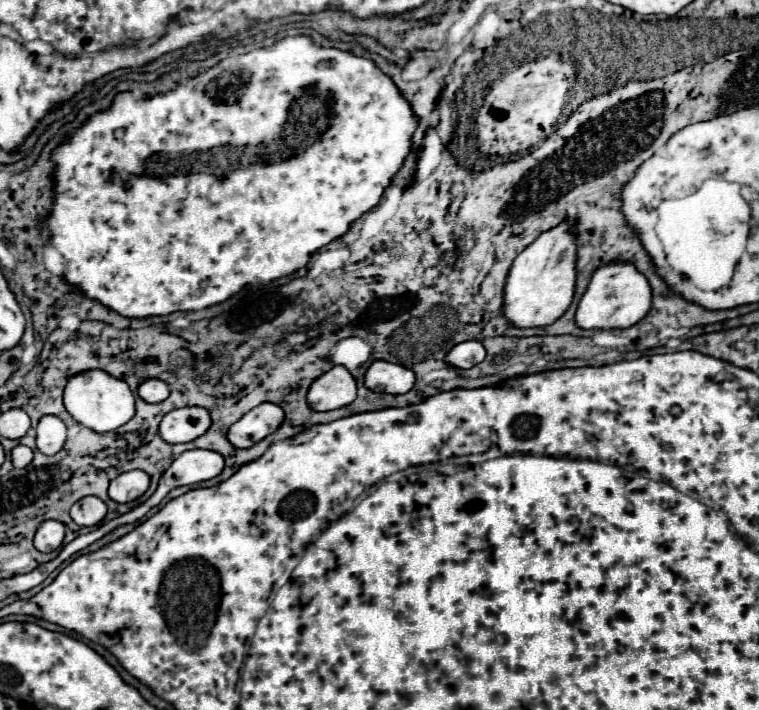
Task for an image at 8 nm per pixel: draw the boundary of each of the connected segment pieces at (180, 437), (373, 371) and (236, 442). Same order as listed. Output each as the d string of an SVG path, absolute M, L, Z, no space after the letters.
M185 406L165 414L159 426L159 434L169 444L183 444L203 436L211 426L211 416L205 408Z
M375 360L365 372L365 386L373 392L405 394L413 388L413 384L415 384L415 374L401 364Z
M263 402L249 410L239 422L229 428L229 442L235 448L251 448L261 442L265 436L273 434L281 422L285 420L285 412L271 402Z

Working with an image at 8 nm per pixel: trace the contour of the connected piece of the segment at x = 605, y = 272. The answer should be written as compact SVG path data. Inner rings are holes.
M607 264L595 270L575 314L575 322L583 330L623 330L641 322L651 310L651 288L633 264Z

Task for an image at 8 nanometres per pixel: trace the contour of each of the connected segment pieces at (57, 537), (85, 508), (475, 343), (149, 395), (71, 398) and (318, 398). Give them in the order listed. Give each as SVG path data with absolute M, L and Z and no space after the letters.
M45 520L35 534L35 548L39 552L53 552L63 544L65 524L57 520Z
M87 496L85 500L79 500L77 504L73 504L71 508L73 522L79 526L89 526L89 528L101 524L105 514L107 514L107 506L97 496Z
M469 340L469 342L461 342L457 344L451 352L447 352L445 356L445 362L449 366L455 366L455 368L473 368L475 364L483 362L485 358L485 348L479 340Z
M143 380L139 386L139 396L145 402L161 402L165 398L169 398L169 386L161 380Z
M89 370L89 372L81 372L73 378L69 378L65 394L63 394L63 402L65 402L67 412L79 424L83 424L99 434L117 430L119 426L127 424L135 416L135 396L129 390L129 386L123 380L113 378L103 370Z
M333 366L329 372L319 376L309 392L307 402L313 410L325 412L325 410L337 410L343 406L349 406L357 396L355 378L349 374L343 366Z

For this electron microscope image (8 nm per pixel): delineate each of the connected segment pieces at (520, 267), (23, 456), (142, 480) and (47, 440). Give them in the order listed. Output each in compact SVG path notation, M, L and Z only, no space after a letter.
M571 220L543 232L513 262L503 290L503 316L515 328L543 328L565 314L575 292L575 236L569 232Z
M19 444L19 446L13 448L13 452L11 452L11 460L13 460L13 466L15 466L15 468L25 468L25 466L31 464L33 452L31 452L31 448Z
M141 470L123 472L115 480L111 480L109 496L115 502L133 502L147 492L149 482L151 482L151 478L149 478L147 472L141 472Z
M43 416L37 424L37 448L47 454L53 456L57 454L63 444L67 440L67 428L63 424L61 418L57 416Z

